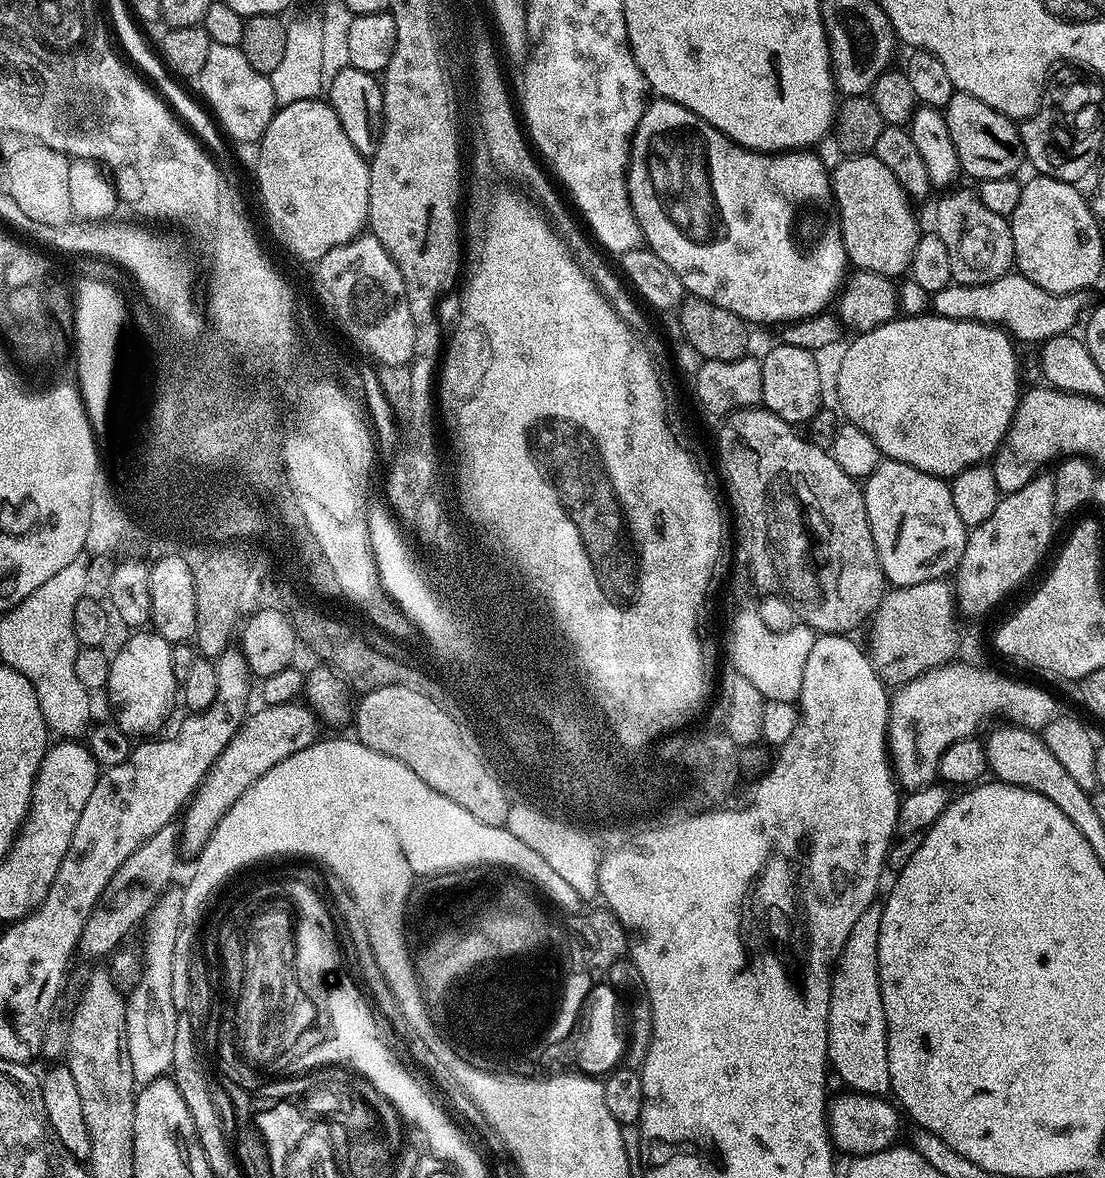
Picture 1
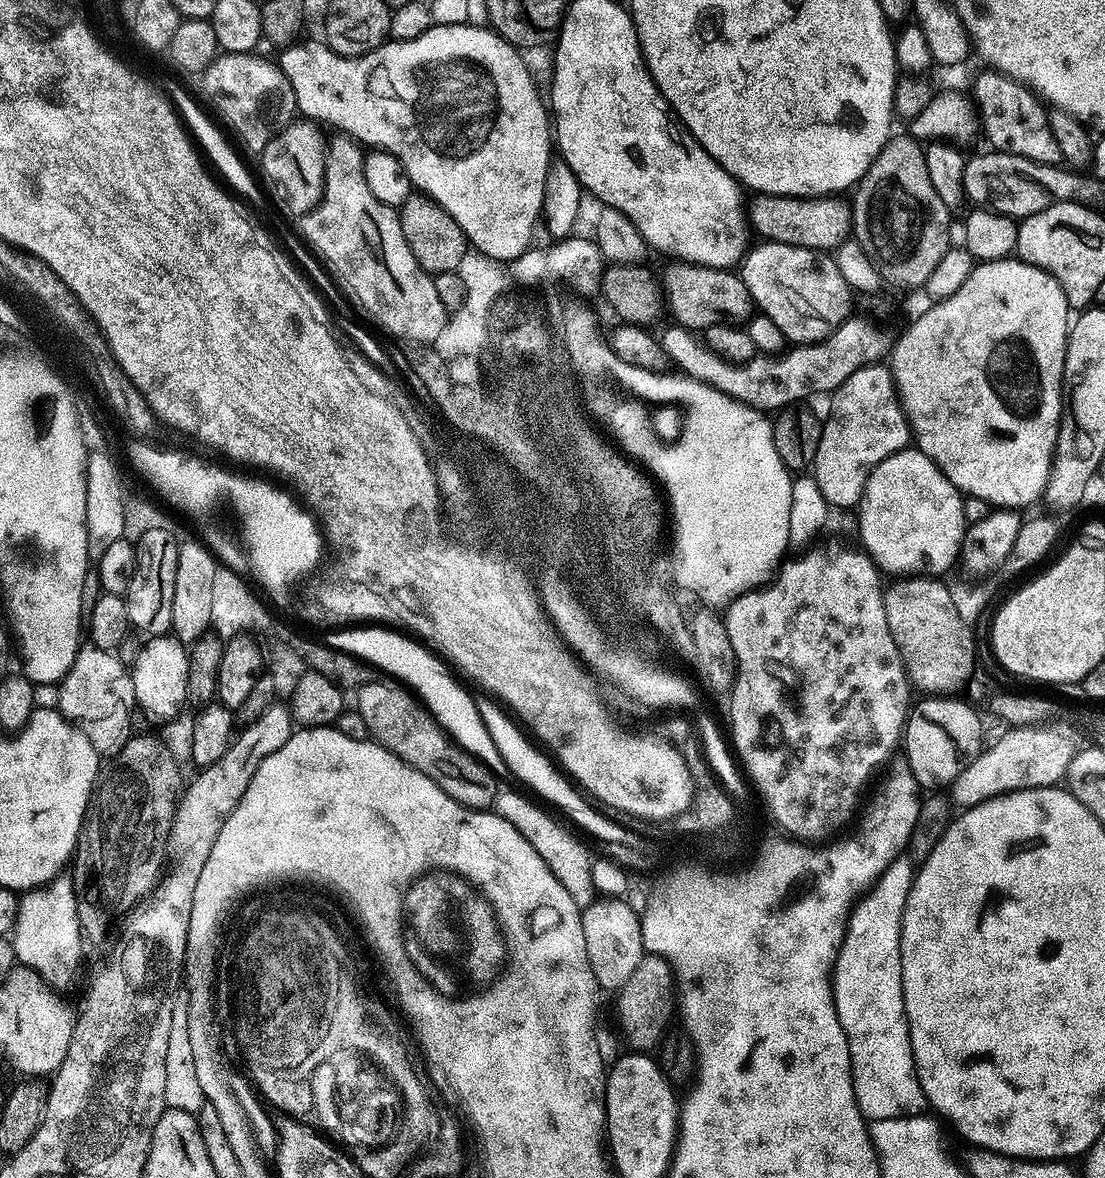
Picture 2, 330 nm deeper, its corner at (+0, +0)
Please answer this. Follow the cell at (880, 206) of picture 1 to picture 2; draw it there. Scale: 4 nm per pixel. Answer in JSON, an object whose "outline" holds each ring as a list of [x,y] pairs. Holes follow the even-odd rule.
{"outline":[[[765,192],[749,195],[746,224],[760,235],[761,241],[773,240],[786,246],[835,250],[850,236],[850,208],[840,198],[801,198],[771,196]]]}

